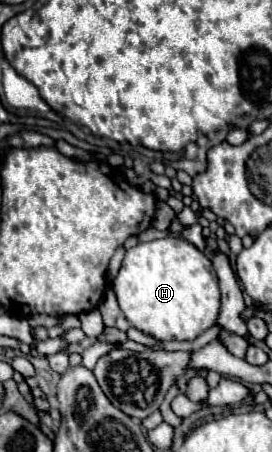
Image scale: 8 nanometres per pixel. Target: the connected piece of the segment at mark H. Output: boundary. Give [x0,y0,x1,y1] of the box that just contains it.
[112,236,220,342]

